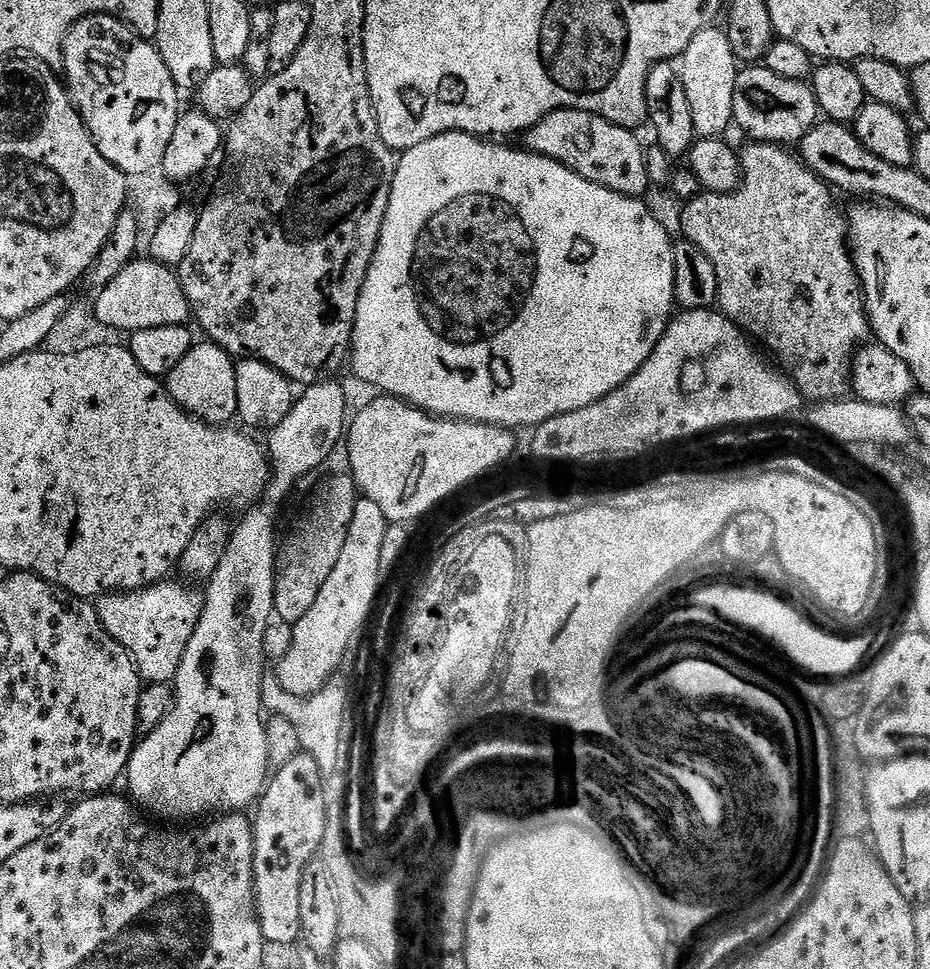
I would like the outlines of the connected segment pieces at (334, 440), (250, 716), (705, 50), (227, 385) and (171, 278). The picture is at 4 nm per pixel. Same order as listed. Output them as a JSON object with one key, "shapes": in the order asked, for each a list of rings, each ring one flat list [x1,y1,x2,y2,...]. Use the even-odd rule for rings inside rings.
{"shapes":[[[331,379,319,384,310,384,299,393,292,405,292,412,282,420,279,426,267,433,266,451,270,457,270,479,266,489,266,500,280,504,292,492,292,487,303,476,311,474,315,468,323,469,330,452,342,444,346,432,336,428,336,415,345,407,343,391,332,392]],[[260,502,249,507,248,513,241,518,240,525,237,528,235,525,231,529,226,554,222,554,222,562,218,562,218,570,214,570,211,580,207,581,208,592,203,593,204,609,200,615,200,621,186,646,186,654,182,654,182,662,176,671,173,706,161,724,133,747,132,756,128,760,126,781,128,780,129,793,127,792,127,795,145,813,147,813,146,811,153,812,154,815,165,816,168,820,188,820,191,816,204,816,207,812,216,812,212,814,240,814,251,809,259,801,270,779,268,732,264,729,263,718,260,717,260,703,264,700,264,639,268,636,268,623,274,620,273,604,275,602,278,540,276,542,276,508,272,504,264,503]],[[723,27,703,28,686,46,679,65,682,86,686,86,686,99,690,101,690,114,694,114,694,130,700,138,720,138,734,124,734,90,738,61,730,50,730,38]],[[211,342,203,343,193,343,185,357,168,373,166,387,172,401,188,415,213,426,228,426,237,419,240,411,237,361,228,355,225,348]],[[151,258,133,260,95,295,94,311,98,322,116,327,125,334,148,331,151,328,187,325,192,316,192,306,180,284,179,275]]]}

